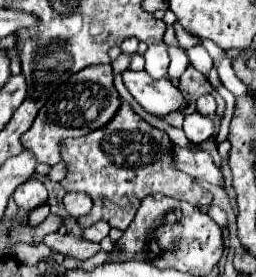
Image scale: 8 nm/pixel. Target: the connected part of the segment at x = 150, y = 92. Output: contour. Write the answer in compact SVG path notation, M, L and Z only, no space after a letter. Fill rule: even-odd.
M125 70L123 82L131 96L143 106L143 110L147 110L153 116L167 116L179 110L183 102L183 94L179 92L179 88L175 88L167 78L161 80L151 78L145 70L143 72Z

